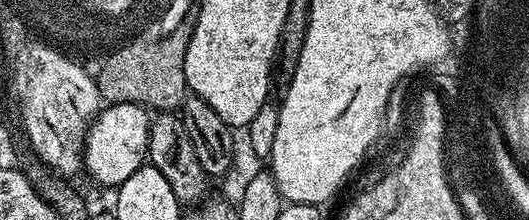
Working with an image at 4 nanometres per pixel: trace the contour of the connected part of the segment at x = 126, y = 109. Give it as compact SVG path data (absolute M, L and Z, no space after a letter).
M109 103L98 111L86 130L86 146L82 150L85 173L91 174L102 186L117 188L148 162L151 115L145 105Z

